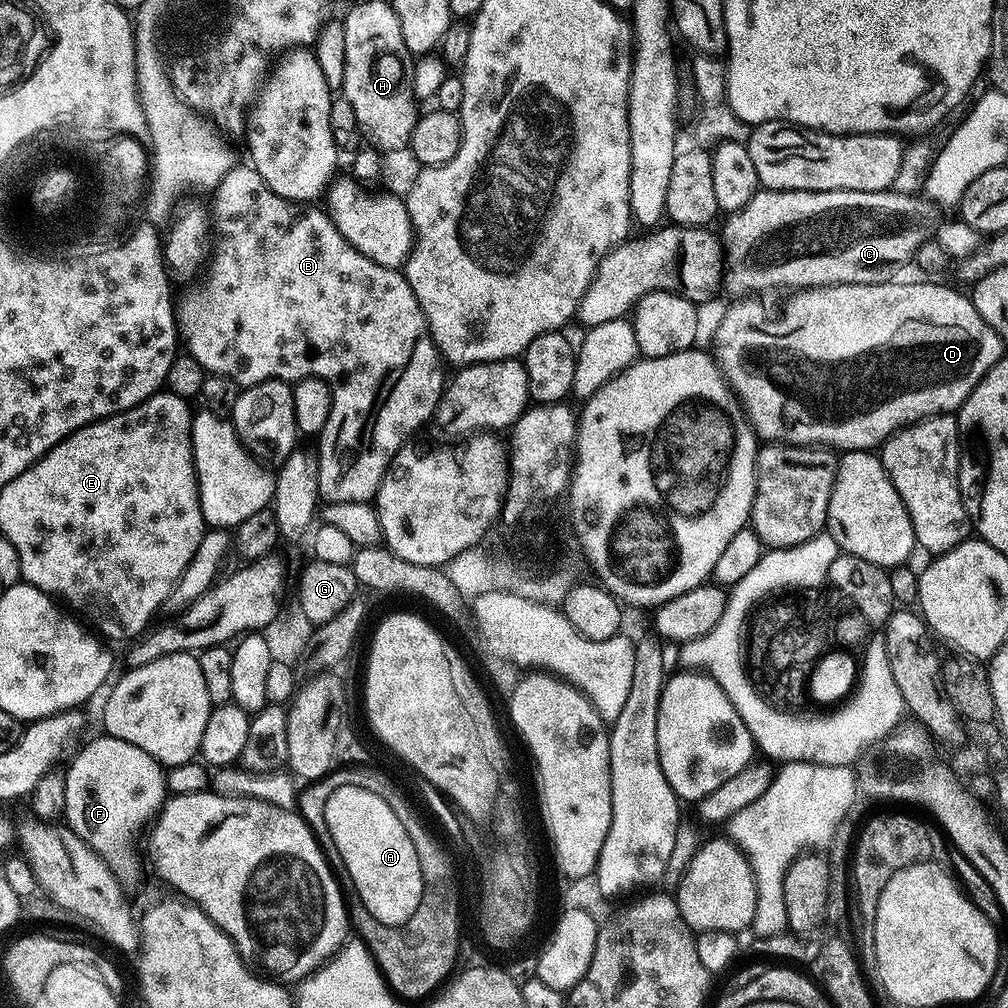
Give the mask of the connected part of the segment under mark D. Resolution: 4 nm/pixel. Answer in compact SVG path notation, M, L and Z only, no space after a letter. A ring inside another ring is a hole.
M838 284L835 288L815 288L800 290L788 300L784 313L777 320L767 320L760 312L751 312L743 308L743 303L736 302L732 309L724 316L720 329L716 332L715 359L733 393L744 403L747 419L752 421L756 435L764 442L783 442L785 444L799 444L801 446L831 446L844 452L863 452L883 445L884 441L897 428L914 420L923 420L926 416L952 414L964 403L964 399L974 390L974 386L983 376L1006 355L1006 342L1001 336L978 314L967 295L955 292L944 284Z

